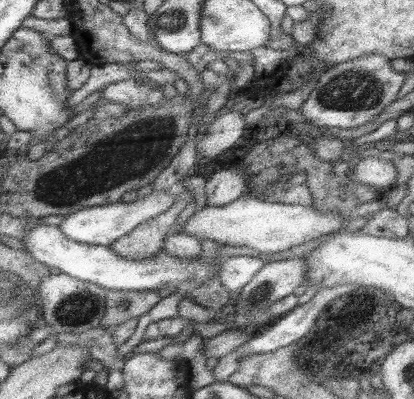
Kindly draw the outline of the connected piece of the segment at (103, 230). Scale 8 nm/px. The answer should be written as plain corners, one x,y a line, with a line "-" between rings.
152,190
152,193
148,197
138,199
134,203
118,202
89,206
70,214
70,216
66,216
66,220
58,227
64,232
67,238
74,241
90,245
103,245
104,247
111,246
112,243
128,235
141,223
146,223
149,219
170,210
170,206
174,206
176,190

